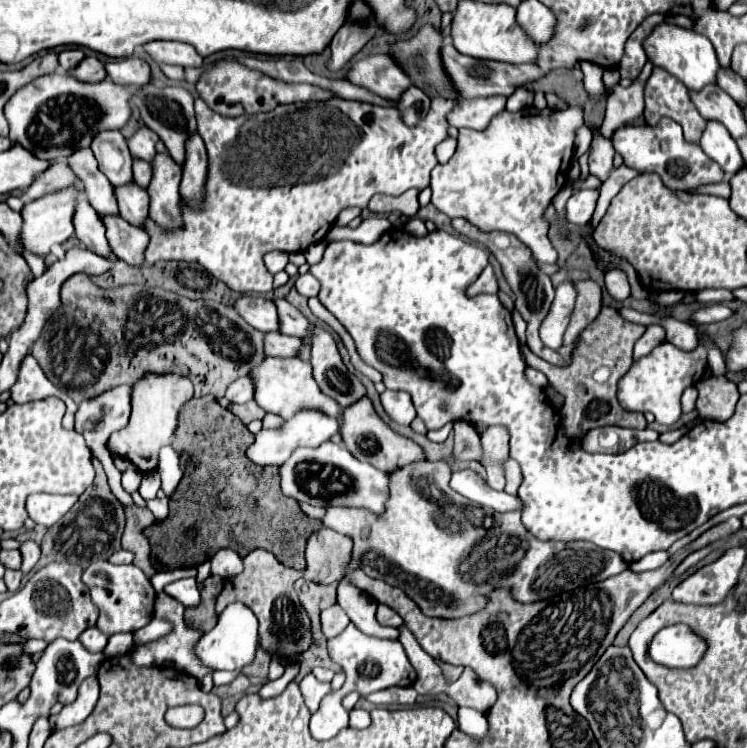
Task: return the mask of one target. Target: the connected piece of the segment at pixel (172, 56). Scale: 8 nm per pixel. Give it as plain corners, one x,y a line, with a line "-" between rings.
149,41
143,45
149,57
155,63
169,63
179,67
201,67
203,57
195,51
195,47
179,41

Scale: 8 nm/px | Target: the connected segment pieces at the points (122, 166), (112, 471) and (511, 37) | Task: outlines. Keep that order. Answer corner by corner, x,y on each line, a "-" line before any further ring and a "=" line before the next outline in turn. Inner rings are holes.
101,131
91,141
91,151
99,163
99,169
113,185
125,185
133,181
131,153
127,139
119,131
=
119,385
119,387
113,387
111,391
103,391
103,395
97,395
95,399
81,401
79,409
77,409
77,415
75,415
75,431
79,431
85,437
87,445
91,445
91,451
95,451
93,455
99,459
104,468
112,493
125,505
133,505
134,501
131,495
123,489
121,473
114,466
105,443
107,443
107,439
111,437
113,431
127,425
129,413
131,413
131,387
129,385
=
463,1
453,13
451,37
457,51
477,59
497,59
507,63
533,63
537,57
537,45
523,35
523,29
515,21
515,9
507,5
491,5
479,1

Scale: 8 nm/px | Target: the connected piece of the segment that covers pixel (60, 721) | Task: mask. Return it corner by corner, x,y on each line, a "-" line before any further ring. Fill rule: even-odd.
87,677
79,687
77,699
73,703
65,705
59,715
49,717
51,729
63,729
63,727
81,723
92,713
97,703
97,697
99,697
97,677

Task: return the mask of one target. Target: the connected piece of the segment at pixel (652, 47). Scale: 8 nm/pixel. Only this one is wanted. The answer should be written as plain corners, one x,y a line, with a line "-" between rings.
659,23
643,39
643,49
647,53
647,59
655,67
669,71
679,81
683,81
689,89
699,91
701,87
715,83
719,61
717,61
717,55
713,51
713,45
709,43
707,37
703,37
703,35
691,31
691,29
683,29
683,27
677,27
677,25
671,25
671,23

